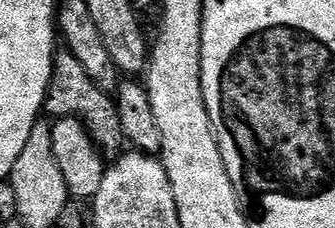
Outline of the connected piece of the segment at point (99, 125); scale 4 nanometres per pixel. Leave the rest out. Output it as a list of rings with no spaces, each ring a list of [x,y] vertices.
[[[67,49],[58,50],[53,56],[53,72],[47,85],[44,110],[50,111],[54,120],[80,119],[102,156],[117,157],[122,154],[126,141],[123,125],[119,125],[114,96],[97,87],[95,81],[87,77],[83,65],[79,65],[79,61],[75,61],[75,57]]]

